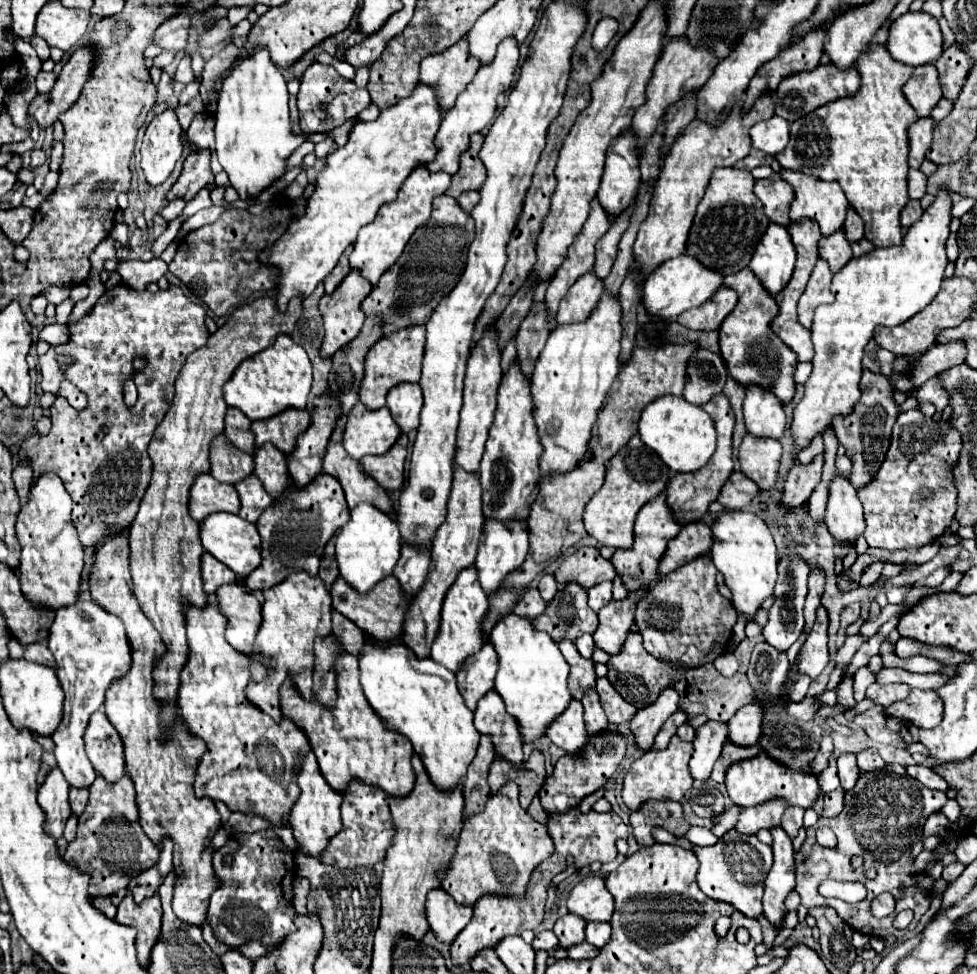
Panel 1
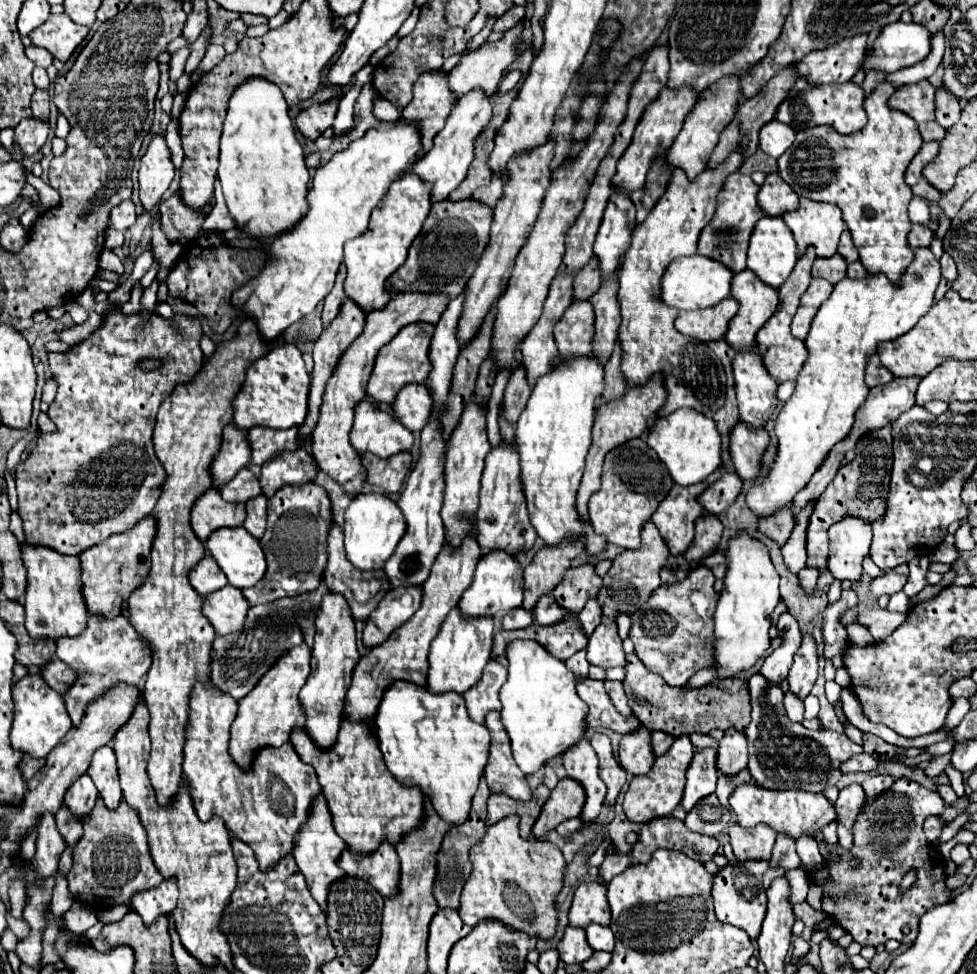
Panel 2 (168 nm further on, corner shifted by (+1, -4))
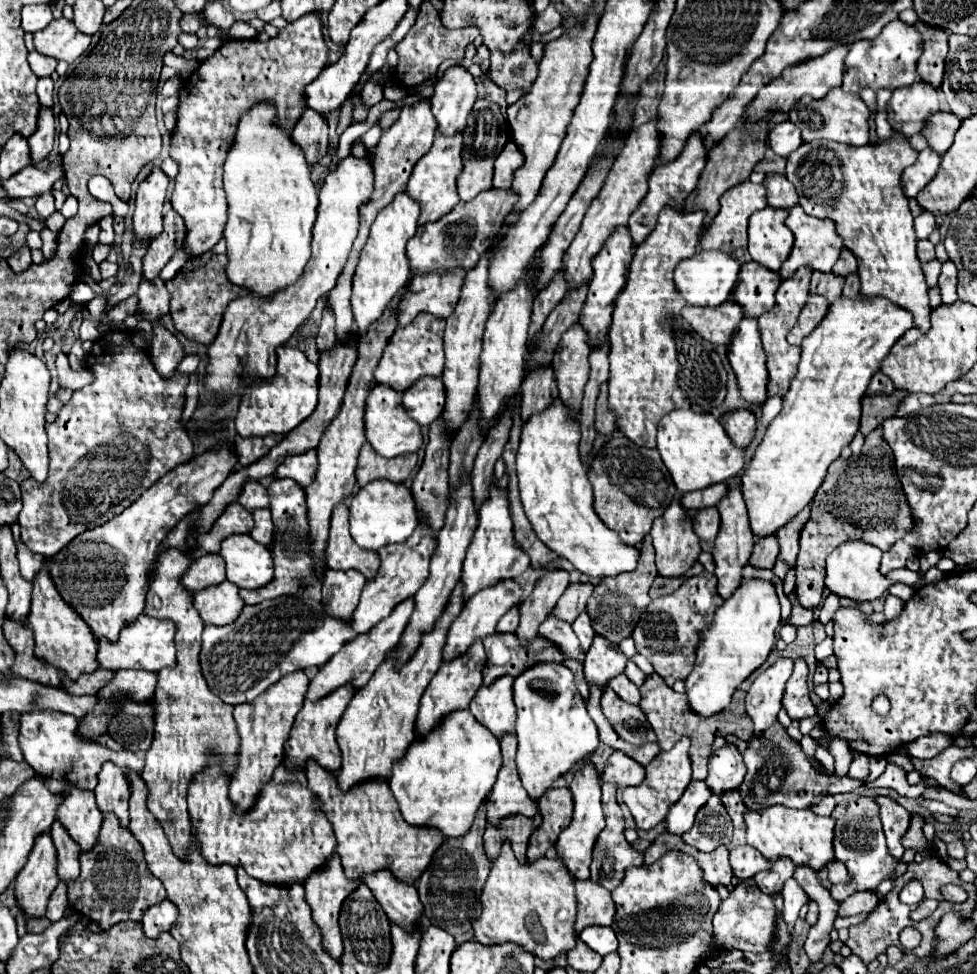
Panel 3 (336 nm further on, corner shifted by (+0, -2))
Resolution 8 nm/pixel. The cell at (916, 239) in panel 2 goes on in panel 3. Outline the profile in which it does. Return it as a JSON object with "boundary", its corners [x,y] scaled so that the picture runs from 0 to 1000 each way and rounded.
{"boundary":[[[942,245],[940,247],[940,266],[942,268],[956,266],[956,252],[950,245]]]}

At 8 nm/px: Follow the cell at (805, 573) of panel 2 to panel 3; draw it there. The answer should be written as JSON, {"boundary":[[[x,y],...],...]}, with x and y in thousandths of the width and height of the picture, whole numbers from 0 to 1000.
{"boundary":[[[811,607],[807,615],[809,615],[809,619],[811,619],[811,629],[809,629],[809,633],[807,633],[807,640],[809,640],[809,642],[815,642],[815,644],[825,642],[825,640],[831,640],[833,629],[831,629],[831,625],[825,625],[825,623],[819,621],[815,607]]]}

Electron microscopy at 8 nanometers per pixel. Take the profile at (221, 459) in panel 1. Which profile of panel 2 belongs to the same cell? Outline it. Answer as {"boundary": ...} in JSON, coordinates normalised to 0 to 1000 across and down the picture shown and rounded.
{"boundary":[[[249,482],[243,490],[236,492],[234,498],[230,498],[224,506],[228,512],[236,514],[236,516],[253,516],[255,512],[267,508],[267,498],[265,498],[265,492],[257,492],[253,490],[251,486],[255,486],[255,482]]]}

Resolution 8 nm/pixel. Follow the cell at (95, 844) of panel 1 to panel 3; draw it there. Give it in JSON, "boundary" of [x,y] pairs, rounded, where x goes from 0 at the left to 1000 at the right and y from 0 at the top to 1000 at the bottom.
{"boundary":[[[106,835],[98,868],[82,876],[82,892],[82,900],[70,905],[70,925],[80,937],[102,948],[104,954],[113,954],[113,950],[123,946],[143,946],[154,929],[170,921],[166,905],[149,888],[145,868],[133,851],[123,847],[117,835]]]}

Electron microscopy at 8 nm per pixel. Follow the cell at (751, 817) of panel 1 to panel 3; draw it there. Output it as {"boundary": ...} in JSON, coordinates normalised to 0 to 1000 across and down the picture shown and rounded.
{"boundary":[[[757,868],[747,874],[747,888],[755,902],[768,902],[776,894],[788,892],[790,884],[780,880],[780,876],[776,876],[776,872],[772,872],[768,868]]]}

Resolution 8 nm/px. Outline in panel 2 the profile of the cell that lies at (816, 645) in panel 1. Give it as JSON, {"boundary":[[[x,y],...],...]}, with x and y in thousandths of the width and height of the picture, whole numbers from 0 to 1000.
{"boundary":[[[824,654],[814,670],[814,681],[808,689],[808,709],[818,718],[824,718],[836,697],[836,666],[832,654]]]}

